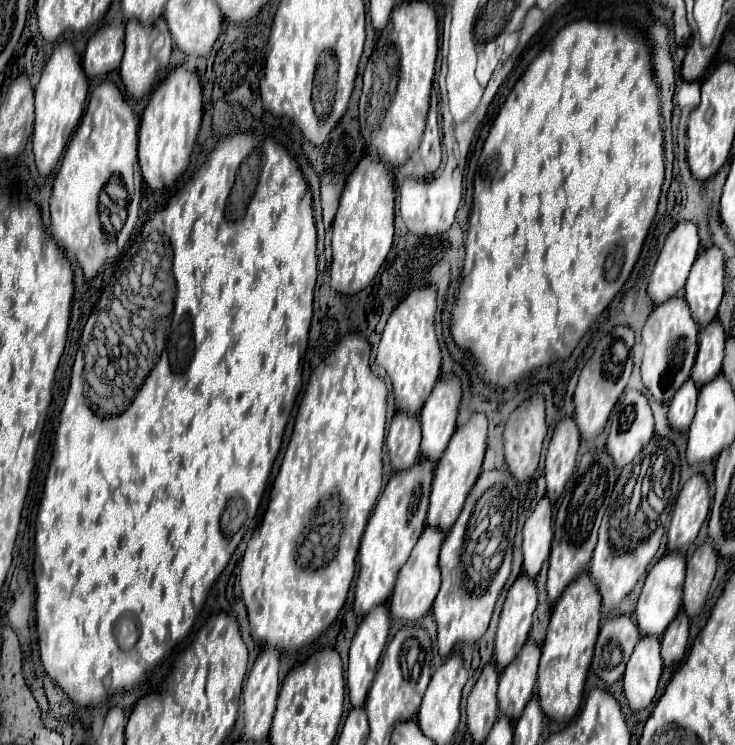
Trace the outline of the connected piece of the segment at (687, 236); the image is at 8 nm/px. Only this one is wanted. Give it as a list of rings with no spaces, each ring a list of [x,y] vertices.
[[[680,222],[666,236],[656,266],[648,282],[648,296],[654,304],[662,304],[676,296],[688,278],[688,272],[700,252],[698,228],[694,222]]]

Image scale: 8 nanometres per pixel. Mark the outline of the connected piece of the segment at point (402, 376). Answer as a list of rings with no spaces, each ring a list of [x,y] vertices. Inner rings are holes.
[[[424,286],[412,290],[390,314],[386,328],[380,338],[376,362],[386,370],[388,378],[392,380],[394,400],[398,410],[408,414],[418,414],[440,378],[440,346],[434,330],[434,316],[436,316],[436,286]]]

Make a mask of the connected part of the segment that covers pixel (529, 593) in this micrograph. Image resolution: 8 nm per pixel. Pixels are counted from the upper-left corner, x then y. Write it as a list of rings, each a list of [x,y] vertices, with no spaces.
[[[526,574],[518,576],[506,594],[496,632],[494,657],[500,668],[506,668],[526,642],[532,626],[532,614],[536,610],[536,600],[536,582]]]

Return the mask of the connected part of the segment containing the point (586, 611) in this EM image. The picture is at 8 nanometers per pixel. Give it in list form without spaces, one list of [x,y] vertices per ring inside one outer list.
[[[582,572],[562,592],[562,598],[558,598],[552,610],[546,640],[542,644],[542,658],[538,670],[538,698],[544,714],[556,722],[570,722],[580,708],[584,682],[598,636],[598,626],[600,626],[598,586],[594,586],[590,574]]]

